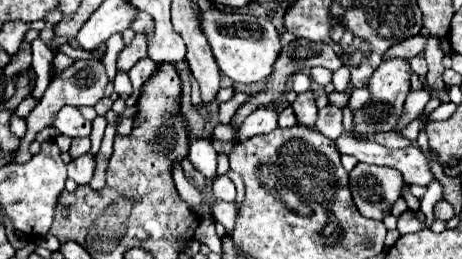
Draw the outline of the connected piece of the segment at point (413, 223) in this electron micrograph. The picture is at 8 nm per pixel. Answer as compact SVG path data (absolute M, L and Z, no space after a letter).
M411 208L405 210L399 218L397 218L397 230L399 234L407 234L407 232L417 232L425 228L425 220L417 218L417 212L413 212Z

